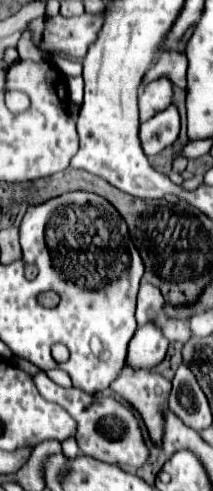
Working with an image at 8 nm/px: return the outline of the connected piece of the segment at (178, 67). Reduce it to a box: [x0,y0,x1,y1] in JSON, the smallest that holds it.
[143,50,187,90]

